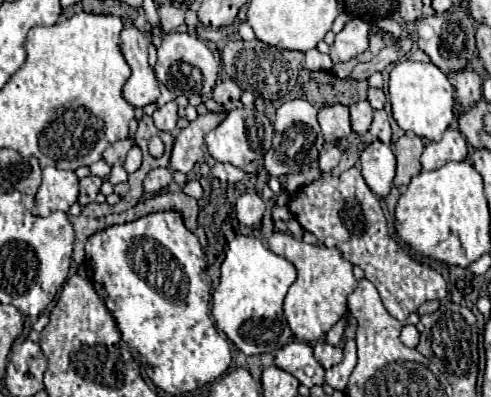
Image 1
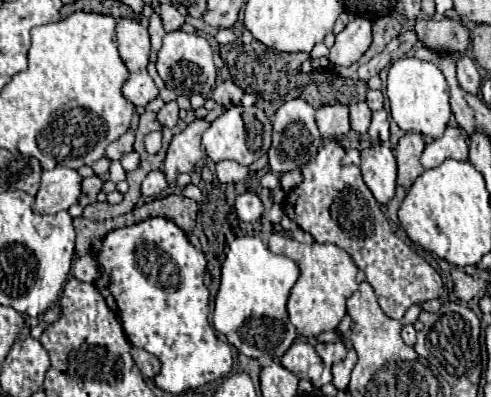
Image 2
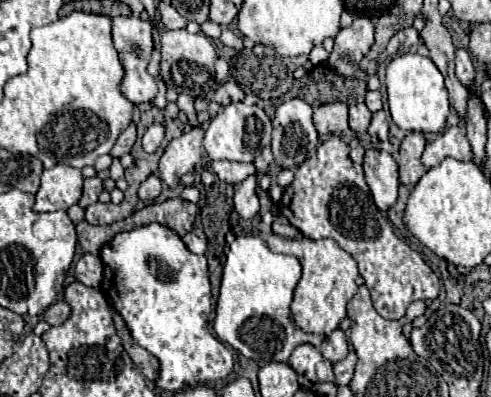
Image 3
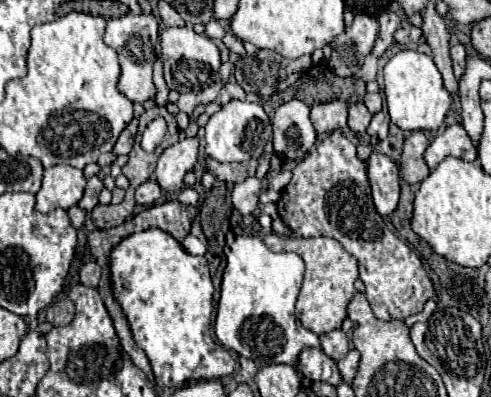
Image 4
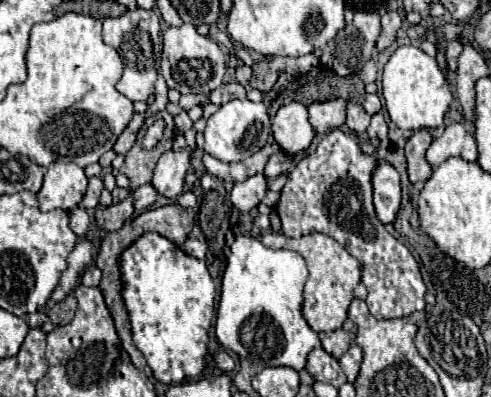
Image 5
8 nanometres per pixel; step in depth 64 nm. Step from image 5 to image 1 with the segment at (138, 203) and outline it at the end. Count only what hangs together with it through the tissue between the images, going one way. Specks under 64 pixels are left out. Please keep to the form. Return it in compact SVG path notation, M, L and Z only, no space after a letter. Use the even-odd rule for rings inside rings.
M156 168L150 170L146 180L144 180L144 190L150 194L160 194L164 190L168 190L168 186L172 184L172 174L168 172L168 168Z

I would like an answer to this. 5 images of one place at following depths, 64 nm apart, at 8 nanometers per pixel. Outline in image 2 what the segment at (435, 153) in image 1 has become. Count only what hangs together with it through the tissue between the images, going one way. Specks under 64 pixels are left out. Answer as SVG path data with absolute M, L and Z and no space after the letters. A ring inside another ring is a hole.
M446 128L444 136L426 144L422 154L424 168L436 168L446 158L468 160L468 134L462 128Z

